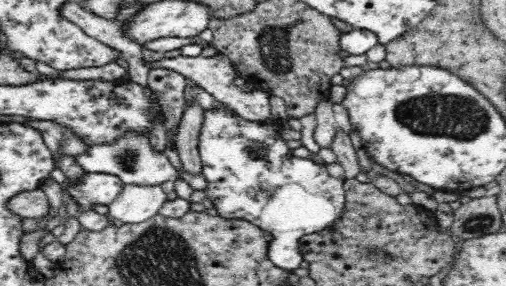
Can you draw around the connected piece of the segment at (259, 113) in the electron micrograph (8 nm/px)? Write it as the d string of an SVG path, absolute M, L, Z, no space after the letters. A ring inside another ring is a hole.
M216 54L212 57L204 57L202 55L197 57L187 57L179 55L174 58L162 58L158 62L146 63L148 69L164 68L174 70L182 74L189 82L195 83L209 92L218 102L222 102L226 107L230 107L237 115L252 122L266 122L270 120L270 93L262 89L254 88L250 92L246 92L242 87L236 85L236 80L239 75L236 73L232 62L226 55Z

